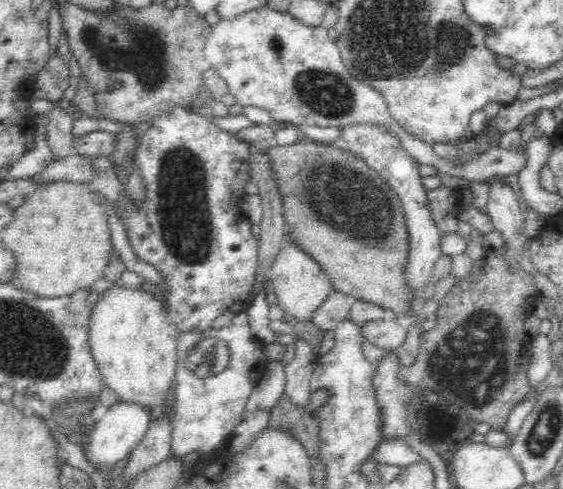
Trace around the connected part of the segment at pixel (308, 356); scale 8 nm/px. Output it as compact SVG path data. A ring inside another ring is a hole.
M302 338L294 345L294 359L285 365L285 394L297 407L306 407L309 402L309 383L317 356L313 348Z

